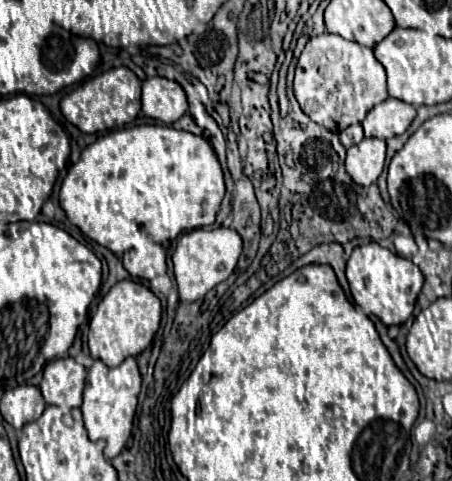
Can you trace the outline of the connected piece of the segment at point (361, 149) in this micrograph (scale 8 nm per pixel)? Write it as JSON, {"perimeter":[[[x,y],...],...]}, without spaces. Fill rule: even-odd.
{"perimeter":[[[370,137],[352,145],[346,153],[346,171],[358,185],[372,185],[380,177],[386,159],[386,143]]]}

